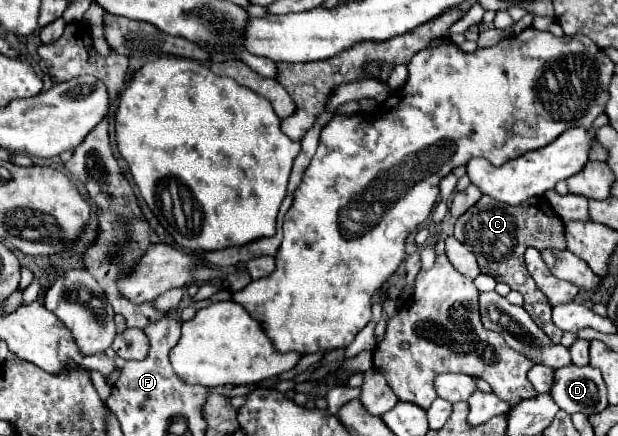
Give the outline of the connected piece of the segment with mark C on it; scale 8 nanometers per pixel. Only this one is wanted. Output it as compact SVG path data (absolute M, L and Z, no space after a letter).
M482 196L468 212L464 212L454 224L454 238L470 248L476 256L480 270L492 276L498 282L506 282L512 290L518 290L524 296L524 310L538 322L538 326L558 344L562 338L562 330L554 326L550 314L552 306L548 304L546 296L538 290L536 282L530 278L526 264L524 264L524 250L528 246L536 246L538 250L544 248L566 248L564 242L564 224L554 214L552 206L546 198L530 198L518 206L510 206L504 202L496 202L490 196Z

